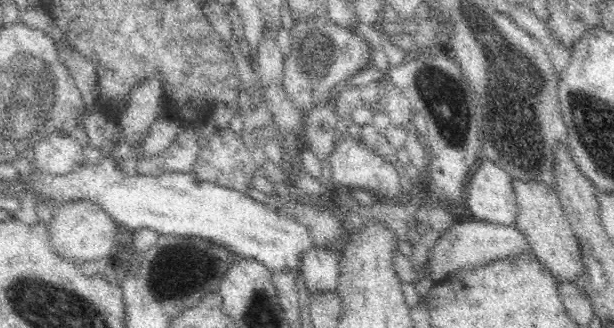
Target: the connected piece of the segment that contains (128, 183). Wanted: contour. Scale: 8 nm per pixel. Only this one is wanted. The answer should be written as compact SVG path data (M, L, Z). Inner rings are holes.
M107 149L105 150L105 156L106 158L97 165L85 166L84 163L70 176L52 178L44 173L34 175L32 177L34 187L29 191L31 193L39 192L41 199L45 196L58 197L55 199L59 199L61 203L74 202L80 199L98 203L126 233L148 229L162 237L196 236L212 240L230 248L230 250L234 250L242 258L261 263L269 270L290 268L294 271L295 267L300 264L299 259L302 258L305 251L314 245L308 232L301 224L286 220L286 218L278 218L276 214L272 214L266 208L266 205L254 201L244 192L199 180L199 176L195 172L190 174L165 174L158 178L144 175L129 177L120 171L114 152Z

